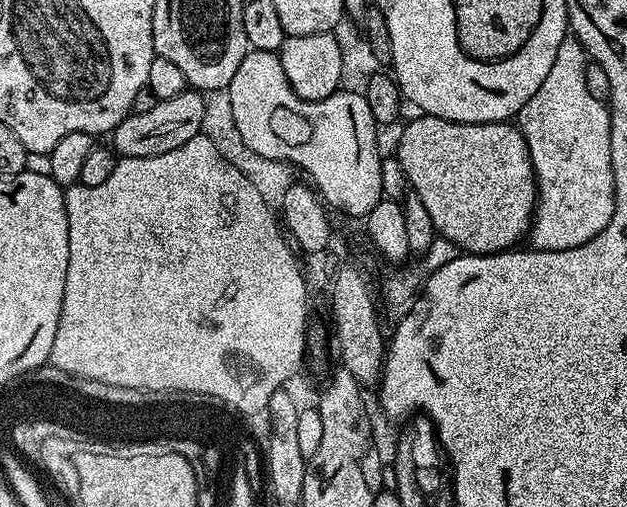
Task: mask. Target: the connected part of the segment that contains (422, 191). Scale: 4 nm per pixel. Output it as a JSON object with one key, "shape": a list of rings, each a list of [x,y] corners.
{"shape":[[[427,114],[417,115],[417,120],[412,120],[404,128],[400,141],[396,144],[394,159],[400,163],[404,171],[404,177],[408,179],[411,191],[416,192],[428,220],[437,228],[443,239],[454,242],[457,249],[474,256],[489,256],[492,252],[506,252],[517,247],[520,239],[529,235],[532,218],[536,210],[536,173],[532,171],[532,159],[528,153],[528,147],[524,141],[524,135],[519,127],[512,122],[501,122],[499,124],[459,124],[453,120],[443,120],[437,116]]]}

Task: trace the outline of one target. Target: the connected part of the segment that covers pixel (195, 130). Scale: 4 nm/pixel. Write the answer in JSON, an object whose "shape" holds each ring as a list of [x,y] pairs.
{"shape":[[[186,90],[174,98],[157,100],[150,110],[132,112],[117,128],[110,133],[111,147],[117,157],[154,158],[158,154],[167,154],[170,150],[178,150],[182,142],[190,142],[190,138],[201,135],[204,119],[208,116],[208,104],[205,97],[196,90]]]}

